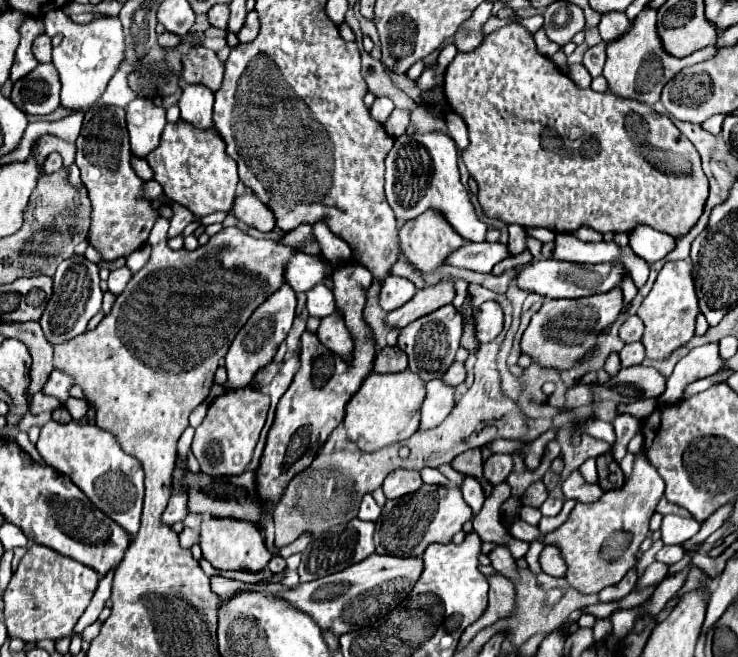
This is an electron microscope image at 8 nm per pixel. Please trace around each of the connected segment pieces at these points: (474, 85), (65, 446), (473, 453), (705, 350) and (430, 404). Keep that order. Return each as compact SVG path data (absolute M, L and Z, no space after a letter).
M510 23L494 33L486 35L482 43L470 51L470 53L458 53L454 61L448 65L444 73L444 95L452 111L456 111L468 125L470 133L470 145L462 151L462 161L474 181L478 183L478 201L488 217L500 219L504 223L518 223L524 227L544 227L554 233L572 233L580 225L590 225L592 229L606 233L606 231L626 231L630 233L638 223L646 223L658 231L670 233L674 239L688 233L690 227L698 221L702 215L704 203L708 199L708 179L700 167L700 155L694 149L694 145L682 137L682 133L676 129L676 125L666 117L656 113L648 105L640 105L640 101L624 101L624 97L612 97L612 93L596 93L592 89L580 89L576 83L564 75L546 55L538 53L532 33L522 27L520 23Z
M48 421L40 431L36 447L50 467L68 475L88 499L112 517L112 521L116 521L126 533L138 533L144 501L144 471L138 459L120 449L112 433L102 431L96 425L78 425L76 421L70 421L68 425Z
M476 447L476 449L470 449L470 451L464 451L460 453L460 457L456 457L456 461L452 463L452 467L460 473L470 473L474 477L478 477L486 489L486 497L490 495L492 491L492 485L484 481L482 477L482 447Z
M708 343L694 347L686 357L682 357L670 379L666 381L666 391L658 397L660 405L670 405L674 401L682 399L684 387L696 379L710 377L722 367L722 359L718 355L718 343Z
M440 379L426 383L426 399L420 407L420 429L432 429L440 425L454 407L454 389Z

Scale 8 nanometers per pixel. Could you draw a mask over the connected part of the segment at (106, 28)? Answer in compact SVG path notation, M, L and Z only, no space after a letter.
M60 9L50 11L44 15L46 33L62 33L64 39L52 51L52 63L56 65L62 81L62 95L60 103L68 109L86 109L94 101L100 99L108 81L118 71L124 59L124 33L118 17L102 17L94 19L92 23L78 25L70 17L66 17Z

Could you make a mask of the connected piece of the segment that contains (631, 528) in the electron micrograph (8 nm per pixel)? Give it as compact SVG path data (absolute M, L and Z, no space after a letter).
M636 453L634 469L620 489L606 491L594 503L576 503L568 521L544 537L544 543L556 543L566 561L566 581L584 595L598 593L608 585L616 585L634 565L640 543L648 537L648 523L664 493L664 481L656 467Z

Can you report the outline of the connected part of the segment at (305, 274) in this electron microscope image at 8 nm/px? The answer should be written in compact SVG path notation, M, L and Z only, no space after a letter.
M298 253L296 257L292 257L292 261L288 261L284 277L294 287L294 291L306 293L326 279L326 269L328 261L322 255Z

